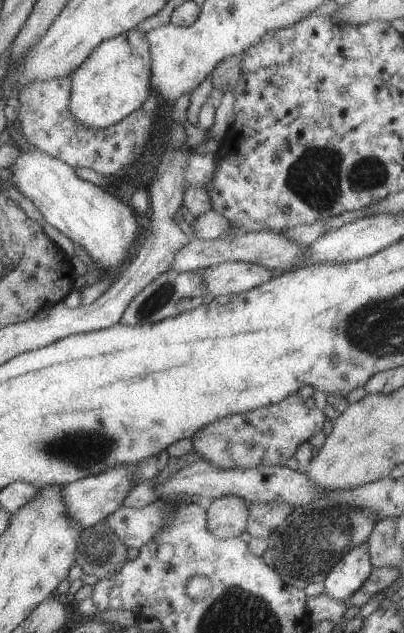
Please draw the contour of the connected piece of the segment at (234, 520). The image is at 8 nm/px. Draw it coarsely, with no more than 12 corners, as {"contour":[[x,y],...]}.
{"contour":[[234,496],[213,499],[206,530],[216,538],[239,537],[248,502]]}

